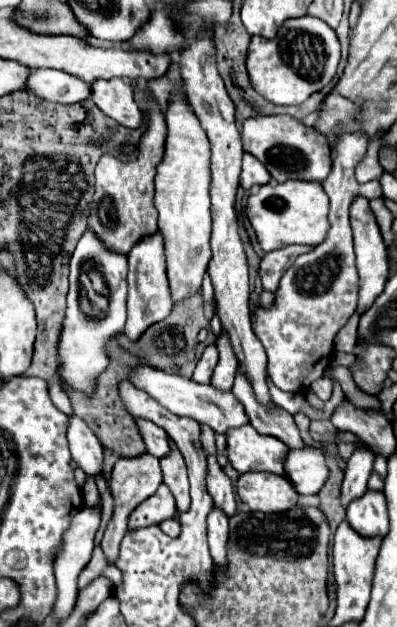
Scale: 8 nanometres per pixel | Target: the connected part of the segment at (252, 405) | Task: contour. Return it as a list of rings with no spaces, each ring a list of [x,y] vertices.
[[[238,371],[236,375],[236,381],[234,381],[234,387],[232,387],[232,393],[236,393],[236,397],[240,397],[248,417],[250,417],[250,425],[262,433],[262,435],[272,435],[280,441],[284,441],[284,445],[288,449],[302,449],[306,443],[302,441],[300,433],[298,433],[298,427],[294,423],[294,417],[290,413],[286,413],[284,409],[276,409],[276,411],[268,411],[264,409],[254,393],[252,393],[252,387],[248,385],[248,377],[244,377],[244,373]]]

